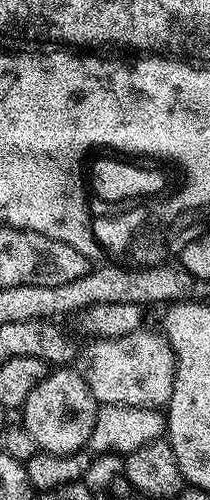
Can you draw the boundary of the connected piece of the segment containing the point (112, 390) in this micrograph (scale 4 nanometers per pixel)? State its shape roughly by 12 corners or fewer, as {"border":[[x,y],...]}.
{"border":[[140,329],[96,338],[77,370],[96,404],[166,408],[175,355]]}

